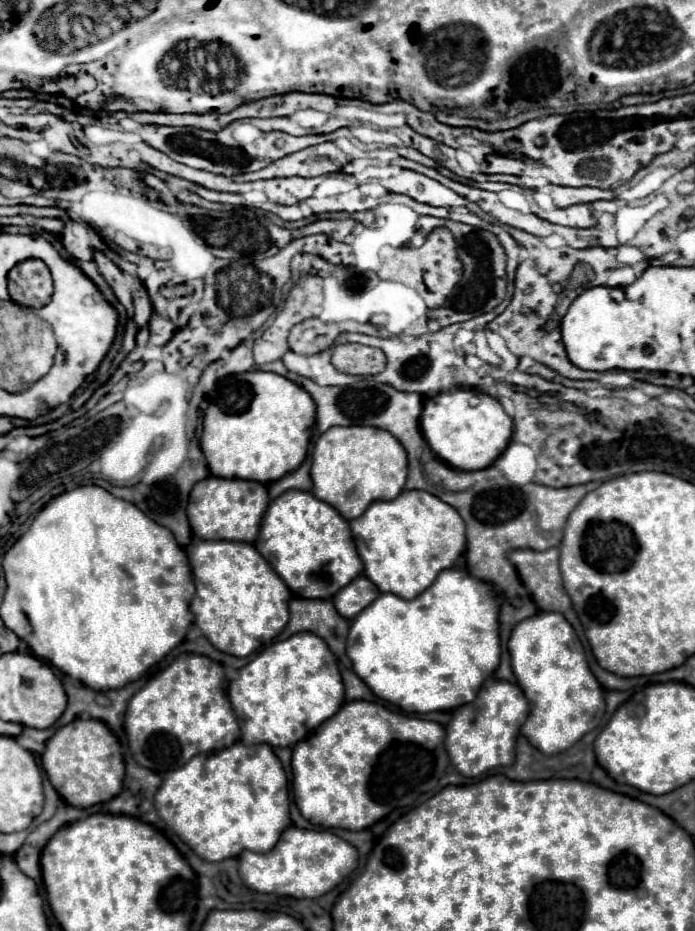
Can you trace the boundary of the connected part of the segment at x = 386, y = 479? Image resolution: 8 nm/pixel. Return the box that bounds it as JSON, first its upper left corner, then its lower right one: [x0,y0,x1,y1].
[312,427,408,519]

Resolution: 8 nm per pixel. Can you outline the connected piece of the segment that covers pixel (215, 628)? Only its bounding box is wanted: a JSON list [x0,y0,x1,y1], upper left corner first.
[190,541,292,657]

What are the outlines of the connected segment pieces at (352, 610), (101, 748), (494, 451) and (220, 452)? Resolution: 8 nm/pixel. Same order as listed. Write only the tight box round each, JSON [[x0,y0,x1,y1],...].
[[334,575,378,619],[42,719,124,809],[420,388,512,471],[200,371,316,483]]

